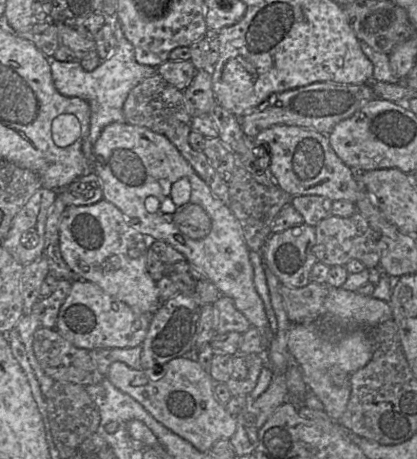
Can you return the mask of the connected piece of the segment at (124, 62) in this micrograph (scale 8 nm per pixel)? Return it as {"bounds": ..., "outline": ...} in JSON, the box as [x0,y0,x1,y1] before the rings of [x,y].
{"bounds":[47,18,158,145],"outline":[[[109,18],[116,37],[116,47],[112,56],[100,63],[93,71],[85,71],[80,61],[61,62],[54,57],[47,57],[52,78],[57,91],[66,97],[78,97],[90,105],[89,140],[94,145],[102,130],[114,122],[125,122],[123,106],[129,92],[146,78],[158,73],[157,68],[139,64],[135,59],[133,45],[125,37],[116,18]]]}

